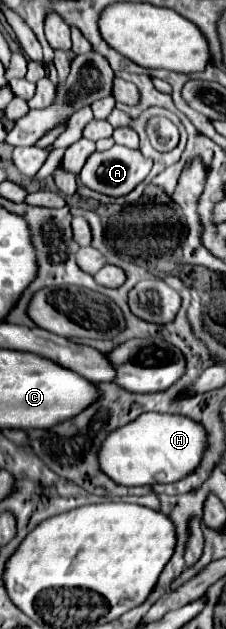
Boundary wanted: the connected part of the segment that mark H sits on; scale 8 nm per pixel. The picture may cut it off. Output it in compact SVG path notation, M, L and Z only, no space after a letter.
M141 414L141 418L129 422L129 426L121 426L105 438L99 450L99 466L101 472L107 474L115 484L121 486L153 486L153 484L169 484L191 474L205 450L205 430L201 424L173 414Z

